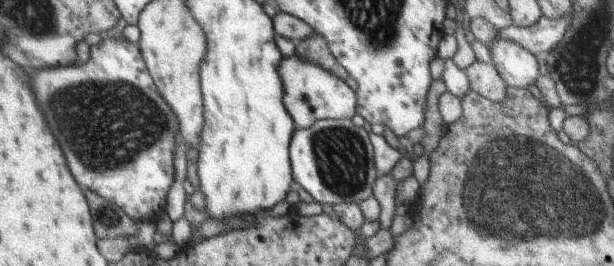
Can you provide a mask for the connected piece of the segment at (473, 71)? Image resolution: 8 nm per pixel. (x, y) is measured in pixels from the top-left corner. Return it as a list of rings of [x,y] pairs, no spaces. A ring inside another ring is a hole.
[[[474,61],[463,72],[468,80],[468,88],[489,102],[499,102],[507,93],[507,84],[500,77],[496,67]]]

